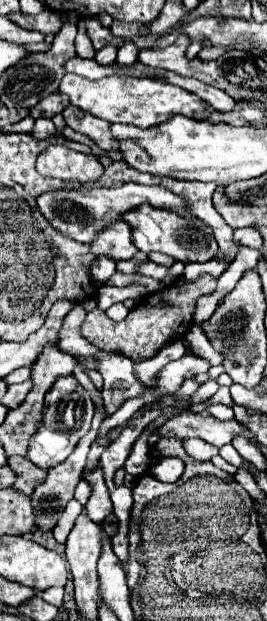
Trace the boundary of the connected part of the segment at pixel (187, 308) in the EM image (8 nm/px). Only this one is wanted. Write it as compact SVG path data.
M201 276L197 282L191 282L191 284L185 280L177 280L169 288L163 288L161 292L151 294L147 298L147 304L131 310L127 320L123 322L113 322L107 318L107 314L101 308L95 308L87 312L87 318L81 324L81 336L87 338L97 348L125 354L133 358L133 362L143 362L147 358L153 358L165 344L173 342L175 338L181 338L183 332L189 330L193 320L195 300L201 294L209 294L213 290L215 290L215 278L211 276Z

